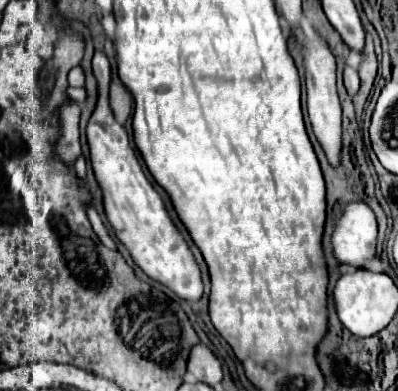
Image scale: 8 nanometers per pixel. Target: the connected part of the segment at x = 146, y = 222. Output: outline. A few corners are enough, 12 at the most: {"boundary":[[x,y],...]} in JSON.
{"boundary":[[108,100],[98,102],[86,126],[106,218],[136,266],[184,300],[200,268],[144,176]]}

